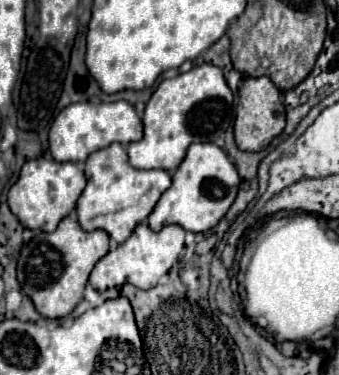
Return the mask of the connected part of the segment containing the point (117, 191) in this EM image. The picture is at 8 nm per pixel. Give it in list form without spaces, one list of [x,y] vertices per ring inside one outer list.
[[[110,144],[104,150],[90,154],[86,160],[86,188],[78,198],[76,212],[84,230],[106,230],[112,242],[122,244],[134,228],[150,216],[162,192],[170,188],[170,174],[164,170],[136,170],[128,164],[128,154],[122,144]]]

